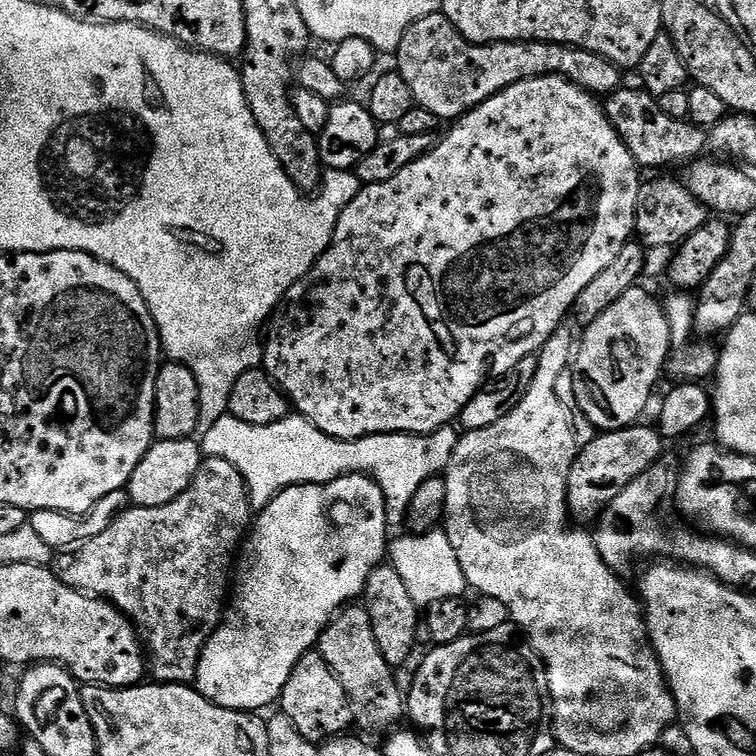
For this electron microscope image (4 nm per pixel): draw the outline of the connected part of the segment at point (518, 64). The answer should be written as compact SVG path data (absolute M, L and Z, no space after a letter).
M443 11L418 18L418 22L402 34L394 59L395 71L406 78L413 101L442 122L455 122L482 102L494 98L494 94L530 78L560 76L597 98L606 98L622 86L622 69L602 54L541 40L475 44L452 25Z

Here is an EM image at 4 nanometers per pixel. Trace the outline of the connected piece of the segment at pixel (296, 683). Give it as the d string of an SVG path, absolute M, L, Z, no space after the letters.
M316 650L307 652L294 666L280 695L278 708L290 722L294 722L294 726L298 726L298 734L315 745L345 735L351 729L348 727L354 724L352 703L342 682L338 682L334 670L330 670Z

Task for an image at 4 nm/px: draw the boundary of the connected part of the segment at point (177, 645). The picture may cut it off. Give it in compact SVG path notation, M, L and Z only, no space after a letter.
M210 456L201 463L194 482L174 502L153 508L129 507L102 534L94 534L94 538L61 551L55 557L54 571L66 586L97 600L107 600L136 625L150 661L153 681L191 685L202 650L226 615L240 543L243 540L245 543L253 524L254 509L242 474L230 462Z

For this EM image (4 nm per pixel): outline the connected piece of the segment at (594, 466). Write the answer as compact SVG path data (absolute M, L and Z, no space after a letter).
M637 422L631 428L600 432L577 451L568 475L568 511L577 525L591 525L610 506L610 502L614 502L614 498L618 498L618 494L634 482L634 478L641 476L654 461L660 459L665 451L665 441L655 427L643 428L642 425Z

